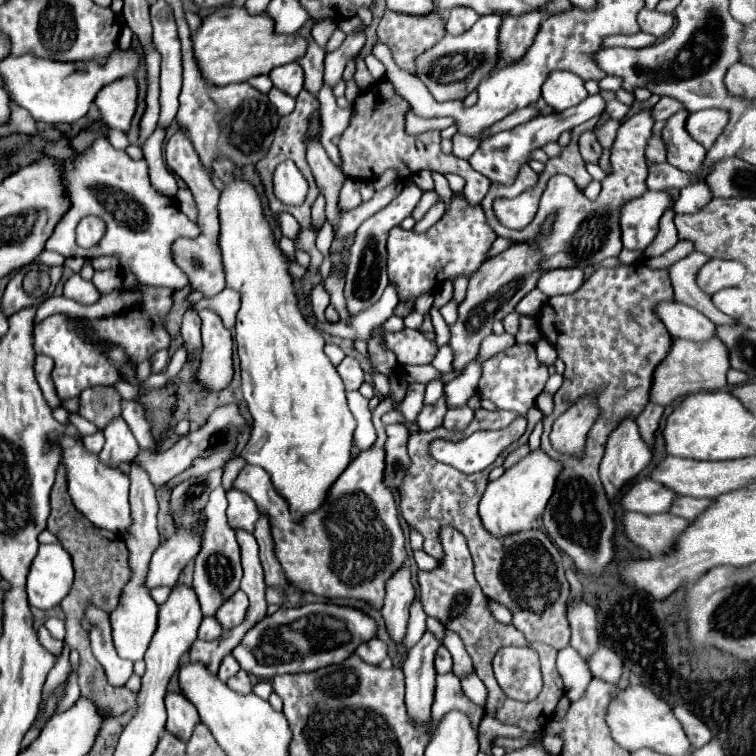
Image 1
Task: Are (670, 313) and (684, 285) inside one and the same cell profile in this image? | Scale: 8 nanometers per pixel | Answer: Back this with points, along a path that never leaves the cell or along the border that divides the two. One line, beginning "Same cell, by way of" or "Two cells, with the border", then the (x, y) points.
Two cells, with the border (676, 301), (696, 308), (716, 325)

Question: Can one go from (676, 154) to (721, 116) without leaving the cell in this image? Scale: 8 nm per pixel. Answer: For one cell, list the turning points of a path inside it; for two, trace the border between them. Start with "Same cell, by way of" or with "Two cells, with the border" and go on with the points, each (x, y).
Two cells, with the border (690, 113), (689, 117), (687, 118), (687, 130), (689, 131), (689, 134), (691, 134), (692, 139), (695, 139), (696, 143), (701, 143), (707, 150)

